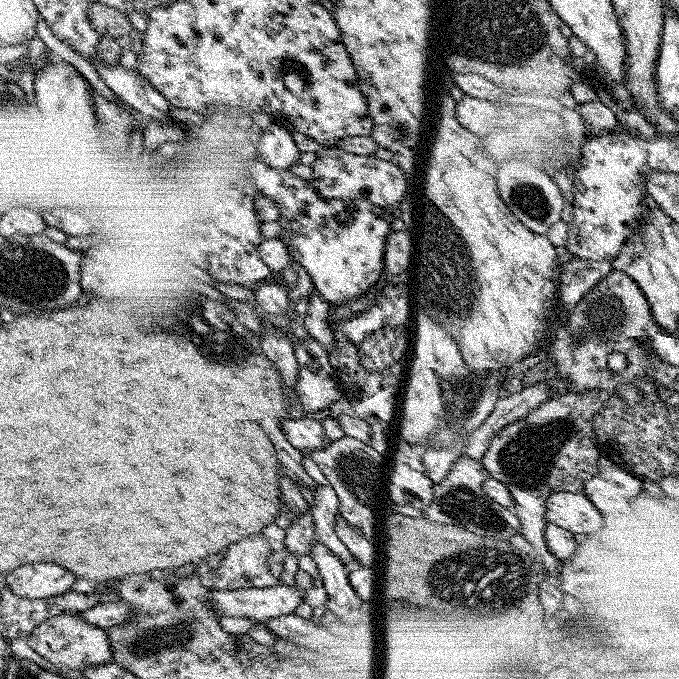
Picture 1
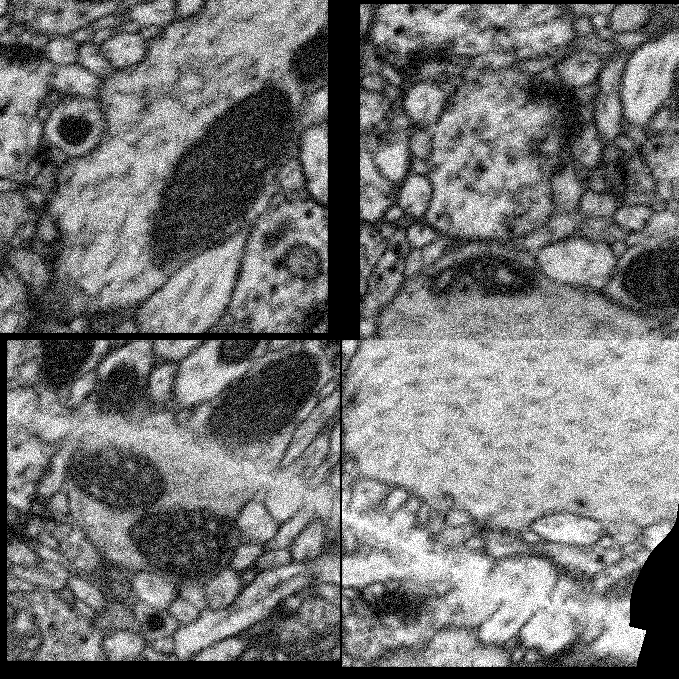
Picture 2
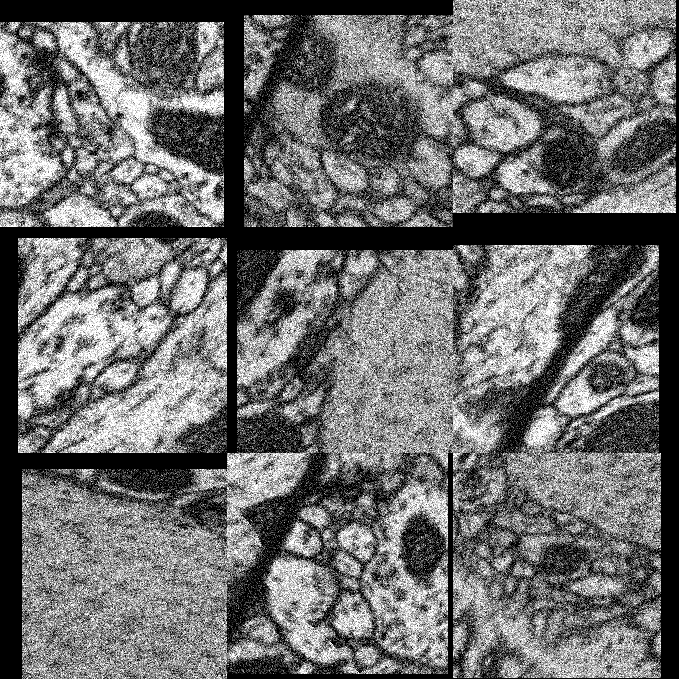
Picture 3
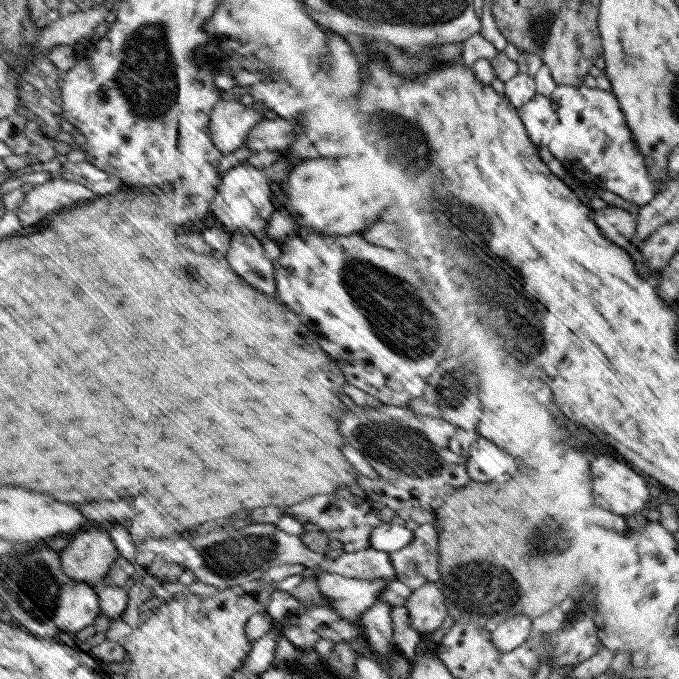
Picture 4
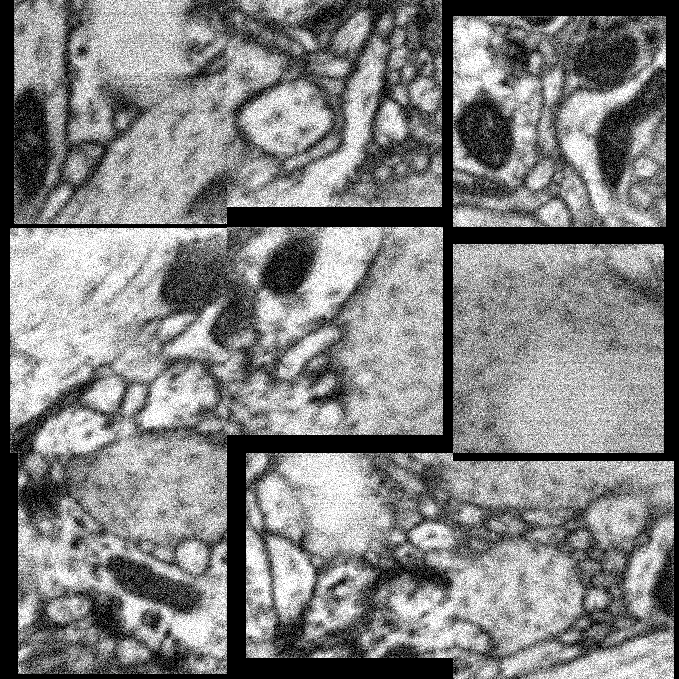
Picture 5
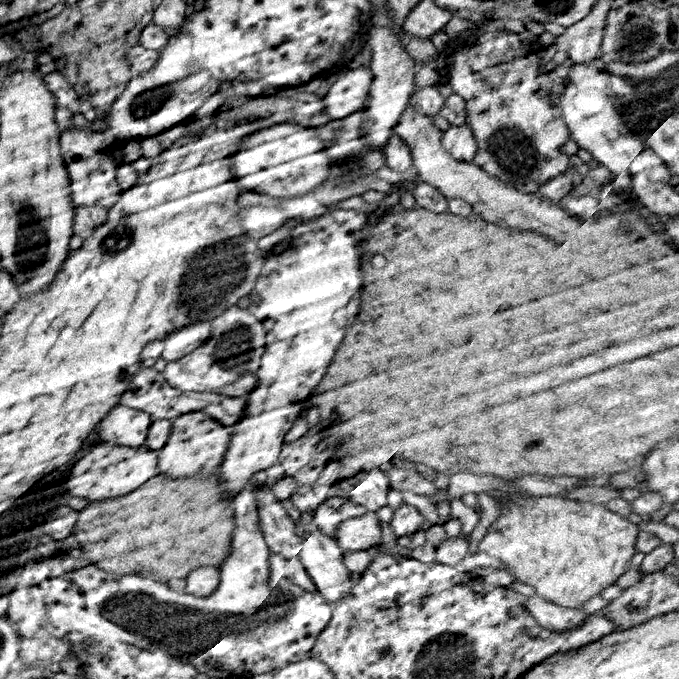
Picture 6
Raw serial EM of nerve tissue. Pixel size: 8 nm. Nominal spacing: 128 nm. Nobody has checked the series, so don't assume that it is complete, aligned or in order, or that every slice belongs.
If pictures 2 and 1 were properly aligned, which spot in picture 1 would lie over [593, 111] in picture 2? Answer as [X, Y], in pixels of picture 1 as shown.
[120, 124]

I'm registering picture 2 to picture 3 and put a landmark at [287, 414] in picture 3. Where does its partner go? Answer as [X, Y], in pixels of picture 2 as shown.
[316, 350]

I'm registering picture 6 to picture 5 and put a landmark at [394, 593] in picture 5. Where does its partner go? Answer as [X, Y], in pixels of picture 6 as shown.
[428, 599]

